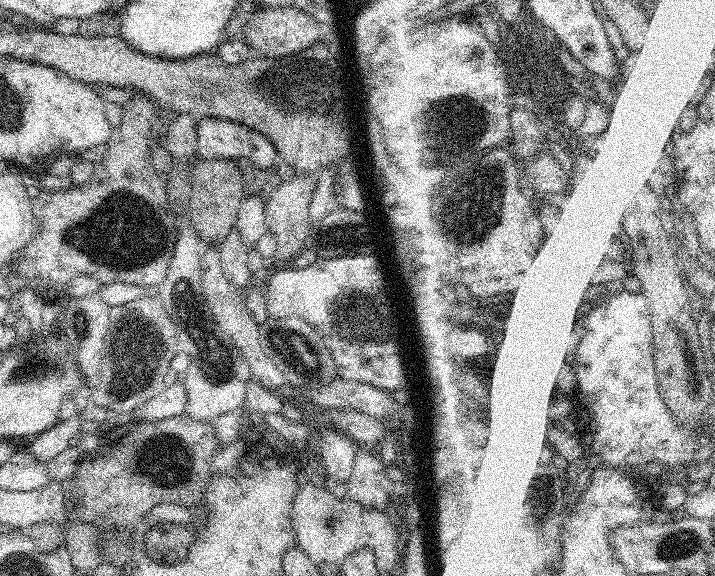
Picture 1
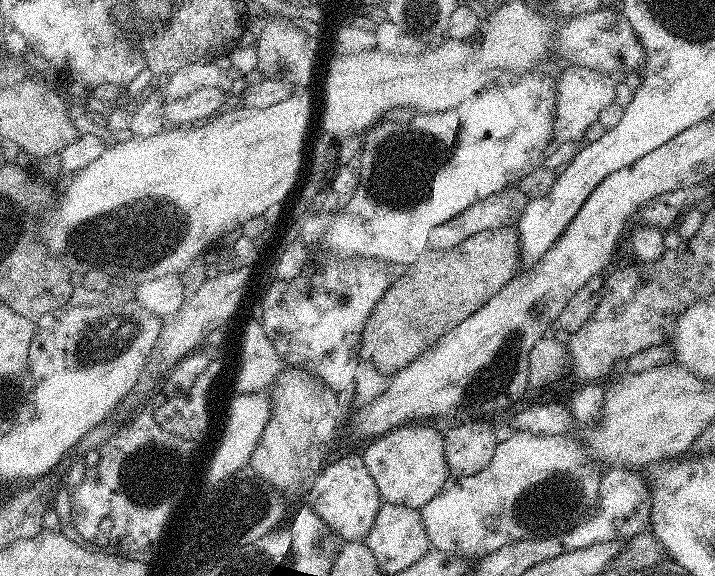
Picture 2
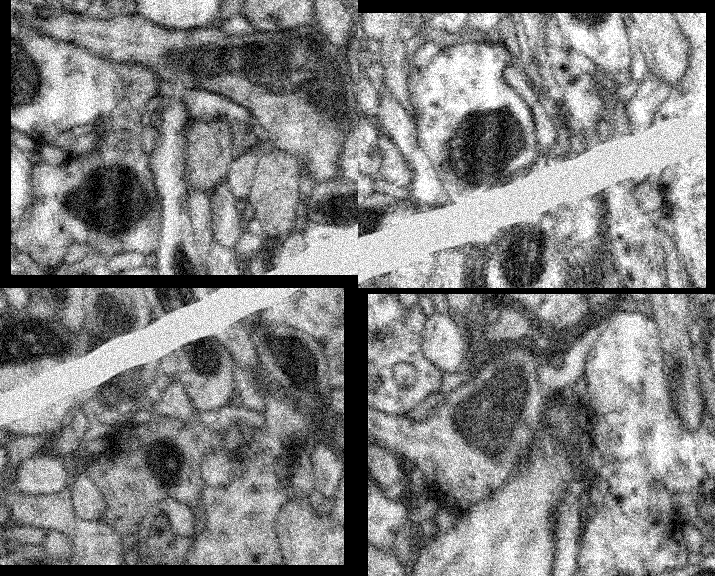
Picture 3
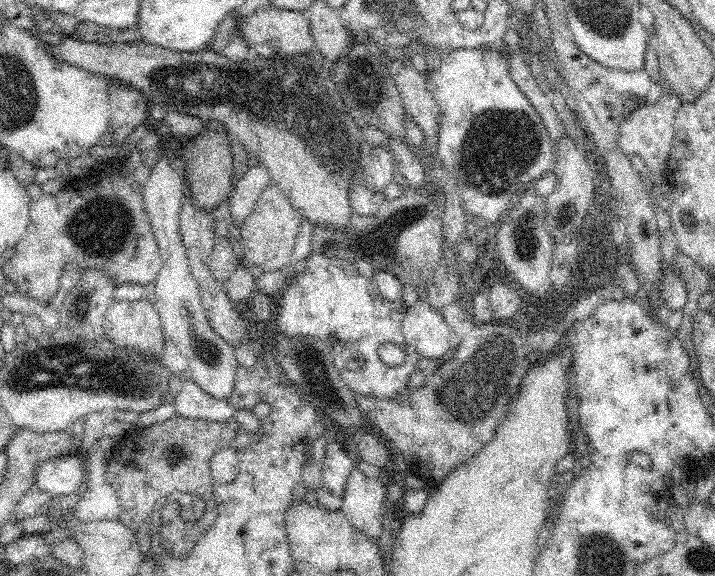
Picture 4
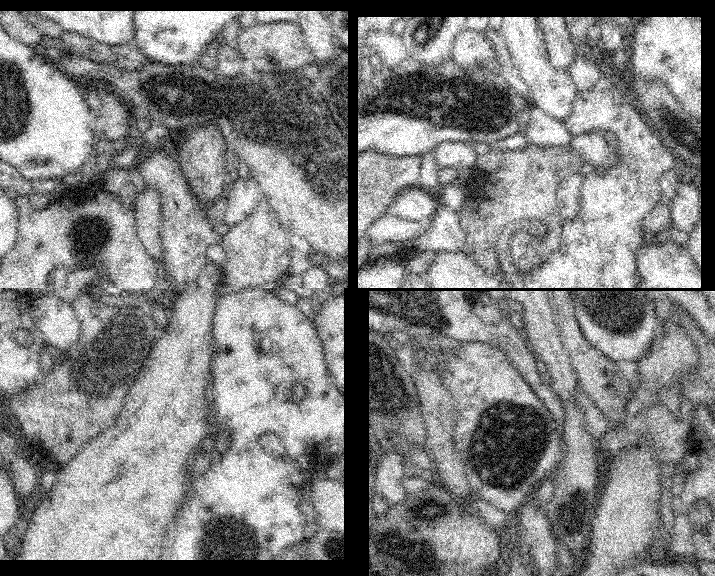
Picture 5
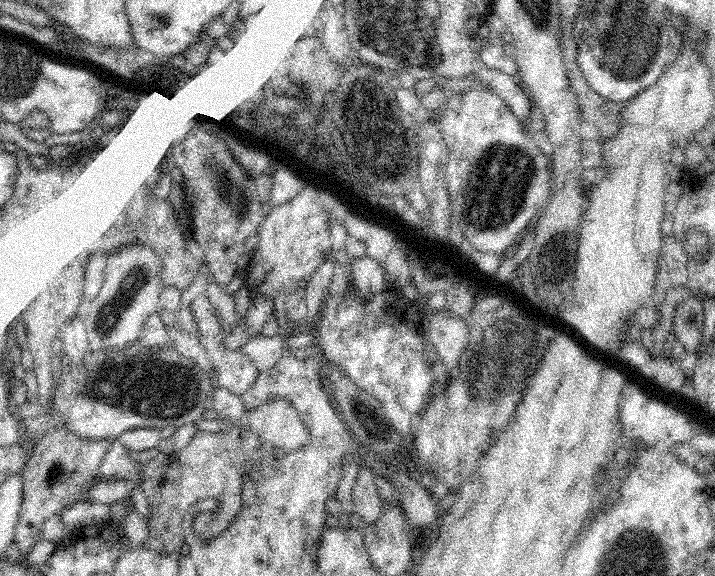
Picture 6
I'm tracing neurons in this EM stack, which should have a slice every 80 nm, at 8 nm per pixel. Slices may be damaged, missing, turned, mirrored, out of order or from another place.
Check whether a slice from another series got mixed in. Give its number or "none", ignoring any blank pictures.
2

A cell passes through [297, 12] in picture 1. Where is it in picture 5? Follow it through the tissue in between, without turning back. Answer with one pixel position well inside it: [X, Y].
[276, 48]

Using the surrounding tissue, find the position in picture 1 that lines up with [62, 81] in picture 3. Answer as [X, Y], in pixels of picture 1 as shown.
[50, 105]

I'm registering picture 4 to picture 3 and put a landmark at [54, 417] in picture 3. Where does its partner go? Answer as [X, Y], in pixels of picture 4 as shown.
[63, 416]

